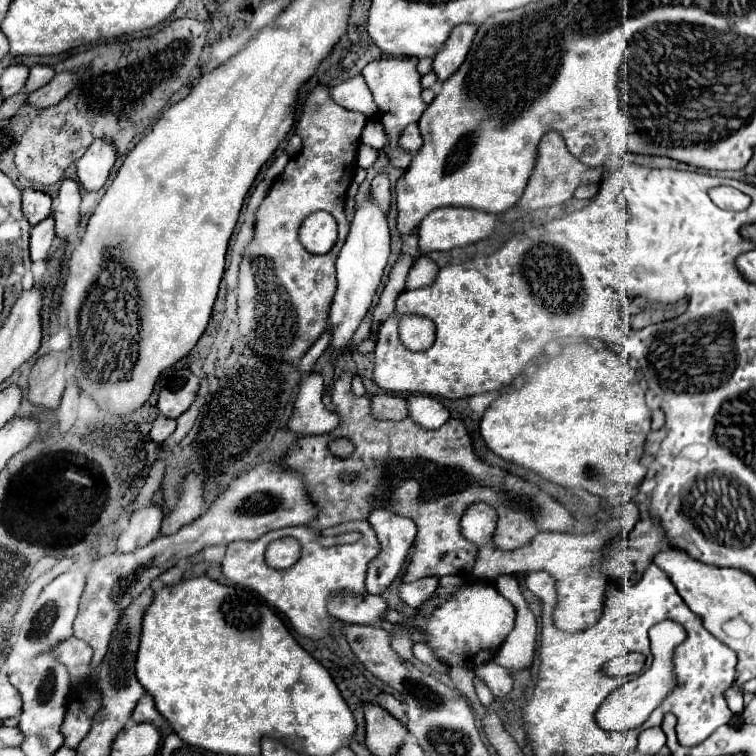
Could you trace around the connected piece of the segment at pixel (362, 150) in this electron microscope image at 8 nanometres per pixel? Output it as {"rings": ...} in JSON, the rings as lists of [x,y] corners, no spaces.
{"rings":[[[359,146],[359,154],[357,154],[357,164],[361,168],[369,168],[375,160],[377,160],[377,150],[369,148],[369,146]]]}

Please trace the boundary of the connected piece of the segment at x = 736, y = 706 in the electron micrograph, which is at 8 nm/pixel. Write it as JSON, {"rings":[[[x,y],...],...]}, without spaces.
{"rings":[[[729,686],[725,692],[725,700],[727,700],[729,708],[733,710],[733,714],[739,716],[743,710],[743,690],[731,690],[731,686]]]}

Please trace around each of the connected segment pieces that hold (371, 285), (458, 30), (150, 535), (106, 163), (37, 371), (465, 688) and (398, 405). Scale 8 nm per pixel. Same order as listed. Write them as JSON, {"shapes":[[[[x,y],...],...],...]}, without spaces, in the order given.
{"shapes":[[[[367,198],[365,204],[355,210],[351,232],[337,256],[337,292],[331,302],[327,328],[325,328],[331,334],[329,348],[335,360],[345,354],[345,348],[349,346],[355,330],[359,328],[363,316],[367,314],[371,306],[371,300],[375,296],[377,286],[381,284],[383,270],[387,266],[389,242],[391,242],[391,236],[387,228],[387,218],[383,216],[383,212],[379,212],[377,204],[373,204],[373,200]]],[[[467,22],[457,24],[451,30],[447,42],[439,50],[439,54],[435,54],[435,58],[433,58],[433,72],[437,74],[437,78],[441,82],[447,80],[447,76],[451,76],[459,68],[459,64],[463,64],[469,48],[471,48],[475,32],[477,32],[477,26],[467,24]]],[[[153,502],[145,508],[133,512],[129,528],[119,536],[117,550],[119,552],[133,552],[133,550],[149,544],[151,540],[155,540],[159,536],[163,516],[165,514],[163,514],[161,506],[157,506]]],[[[111,138],[95,140],[77,162],[79,184],[83,184],[83,188],[89,192],[99,190],[107,182],[115,160],[117,160],[115,142]]],[[[49,352],[41,356],[29,376],[27,398],[43,408],[57,408],[61,394],[65,390],[65,370],[67,370],[67,352]]],[[[453,666],[453,668],[449,670],[449,676],[451,676],[451,680],[455,682],[455,688],[457,688],[461,694],[467,696],[467,700],[471,702],[471,706],[475,708],[475,712],[479,714],[479,718],[483,718],[483,716],[485,716],[485,708],[479,704],[479,700],[477,700],[477,696],[475,696],[475,688],[473,688],[473,678],[475,678],[475,674],[473,674],[473,670],[463,668],[463,666]]],[[[383,392],[371,396],[371,412],[377,420],[403,420],[407,416],[407,404],[403,396]]]]}

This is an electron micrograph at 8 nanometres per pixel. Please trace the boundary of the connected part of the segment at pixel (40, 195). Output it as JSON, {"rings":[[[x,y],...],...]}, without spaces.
{"rings":[[[25,188],[21,192],[21,202],[23,202],[23,216],[29,220],[29,224],[39,224],[51,214],[51,196],[41,190]]]}

